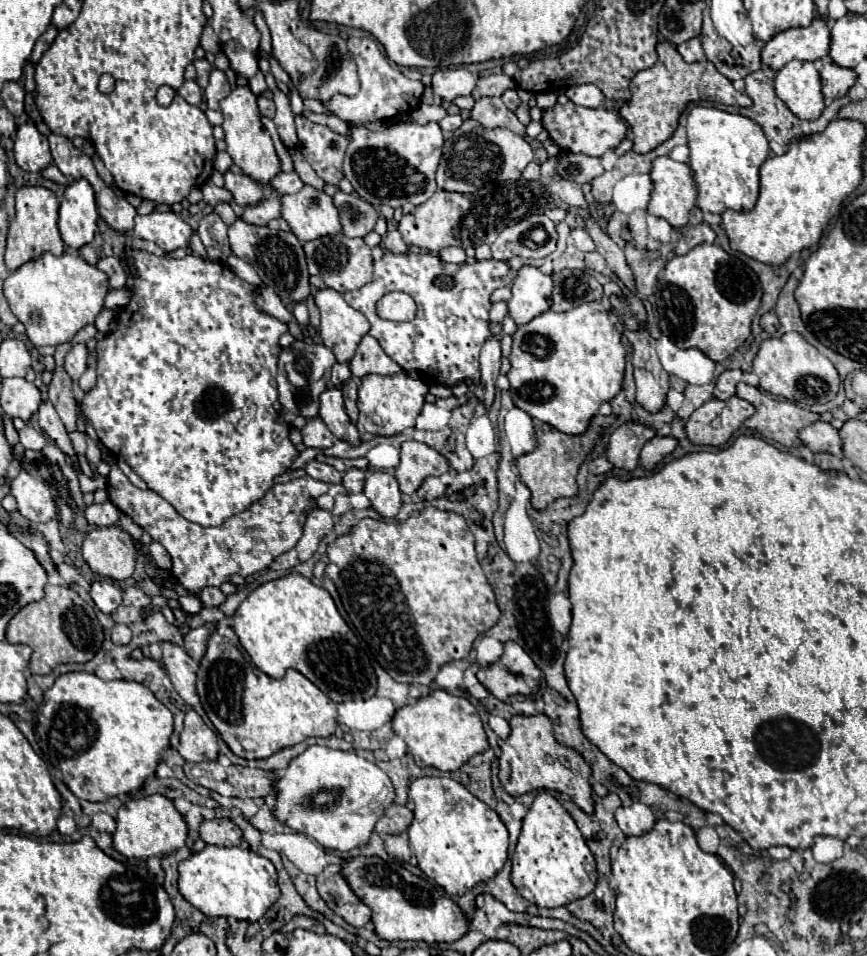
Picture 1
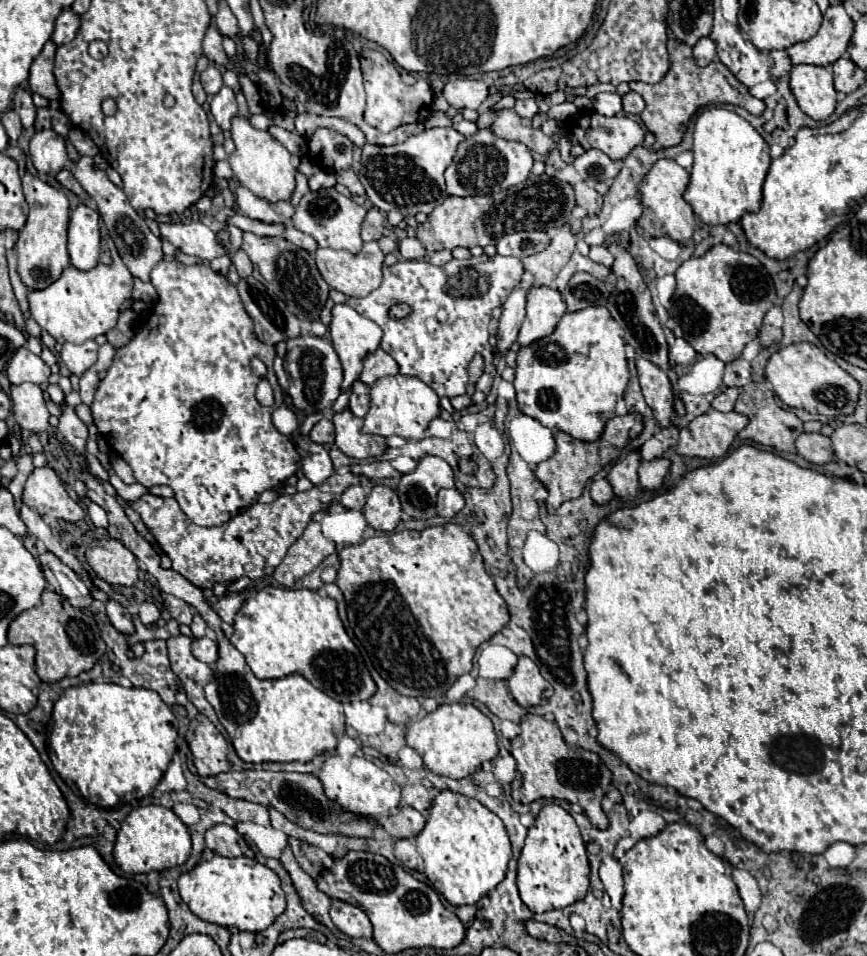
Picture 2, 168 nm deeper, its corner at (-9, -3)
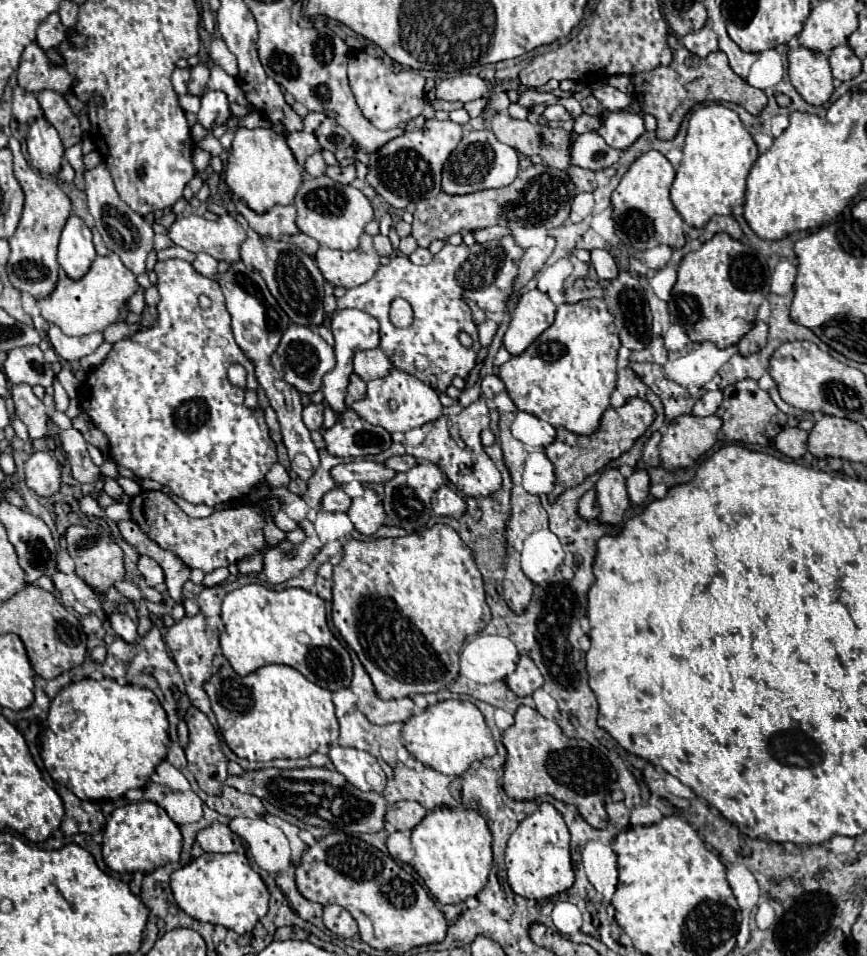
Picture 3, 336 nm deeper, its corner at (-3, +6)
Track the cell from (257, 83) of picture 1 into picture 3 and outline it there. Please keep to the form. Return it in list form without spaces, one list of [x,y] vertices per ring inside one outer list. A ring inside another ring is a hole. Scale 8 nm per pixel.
[[[213,37],[211,47],[209,47],[209,57],[211,57],[219,67],[223,67],[231,77],[235,77],[235,75],[239,73],[237,59],[235,59],[235,55],[227,49],[227,45],[223,43],[221,37]]]

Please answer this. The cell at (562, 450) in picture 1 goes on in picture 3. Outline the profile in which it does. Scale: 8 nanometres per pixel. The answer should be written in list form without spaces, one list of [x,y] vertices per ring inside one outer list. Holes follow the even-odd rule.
[[[632,397],[623,406],[617,409],[610,407],[603,413],[599,429],[593,435],[585,437],[585,447],[583,447],[583,437],[581,435],[575,435],[571,431],[559,427],[555,441],[549,447],[545,447],[545,455],[553,463],[555,477],[557,477],[555,491],[549,497],[557,497],[565,489],[577,487],[579,483],[583,483],[585,477],[603,469],[611,459],[617,459],[623,451],[629,451],[631,445],[635,443],[635,439],[641,437],[649,425],[653,423],[653,419],[655,419],[655,411],[651,409],[651,405],[645,403],[642,399]]]

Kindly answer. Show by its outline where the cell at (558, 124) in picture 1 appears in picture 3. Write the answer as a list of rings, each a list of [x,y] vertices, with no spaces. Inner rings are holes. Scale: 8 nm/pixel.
[[[611,111],[605,115],[603,125],[597,129],[597,133],[605,139],[607,145],[613,149],[627,149],[639,135],[645,133],[643,119],[631,111]]]

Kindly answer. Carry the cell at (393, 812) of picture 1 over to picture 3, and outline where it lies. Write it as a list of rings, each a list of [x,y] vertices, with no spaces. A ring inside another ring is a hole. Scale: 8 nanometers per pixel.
[[[397,801],[393,805],[389,805],[385,819],[397,829],[397,831],[411,831],[423,817],[427,815],[427,811],[415,803],[415,801]]]

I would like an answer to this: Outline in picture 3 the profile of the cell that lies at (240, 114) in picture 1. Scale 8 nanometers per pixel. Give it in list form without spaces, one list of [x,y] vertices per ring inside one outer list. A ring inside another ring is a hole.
[[[239,127],[229,149],[229,163],[225,167],[225,183],[235,199],[247,203],[253,211],[267,211],[273,205],[291,205],[303,181],[305,169],[295,161],[289,145],[273,129]]]

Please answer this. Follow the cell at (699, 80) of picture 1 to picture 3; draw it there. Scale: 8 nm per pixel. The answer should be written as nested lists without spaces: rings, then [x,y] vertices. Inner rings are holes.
[[[673,33],[667,39],[669,39],[671,51],[673,51],[671,65],[657,67],[647,73],[637,73],[631,79],[633,81],[633,97],[637,101],[641,101],[641,111],[649,113],[657,119],[657,131],[655,131],[657,139],[673,139],[679,131],[679,125],[681,125],[685,113],[697,103],[731,101],[731,103],[745,107],[751,115],[757,115],[767,105],[767,97],[761,89],[751,87],[745,79],[741,79],[739,75],[729,71],[727,55],[723,51],[713,51],[711,55],[701,59],[697,55],[691,55]]]

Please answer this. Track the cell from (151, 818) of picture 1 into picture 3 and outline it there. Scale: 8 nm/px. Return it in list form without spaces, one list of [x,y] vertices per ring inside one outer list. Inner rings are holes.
[[[151,801],[129,803],[111,813],[103,829],[103,859],[117,873],[151,873],[165,863],[175,863],[181,853],[181,831],[163,807]]]

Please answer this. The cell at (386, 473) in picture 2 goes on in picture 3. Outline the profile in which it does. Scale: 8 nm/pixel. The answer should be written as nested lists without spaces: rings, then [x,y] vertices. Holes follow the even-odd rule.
[[[399,455],[399,457],[391,457],[387,459],[383,465],[393,469],[393,471],[409,471],[417,461],[411,455]]]

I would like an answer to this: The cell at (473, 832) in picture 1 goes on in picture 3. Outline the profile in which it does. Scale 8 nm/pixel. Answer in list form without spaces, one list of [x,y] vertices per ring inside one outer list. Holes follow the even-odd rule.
[[[443,807],[427,813],[411,831],[411,843],[415,849],[413,869],[439,903],[461,903],[485,887],[493,867],[493,835],[477,809]]]

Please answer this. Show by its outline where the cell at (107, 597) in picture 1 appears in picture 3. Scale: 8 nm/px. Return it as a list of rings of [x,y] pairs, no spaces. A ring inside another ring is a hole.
[[[111,611],[111,613],[109,613],[109,623],[111,623],[113,631],[115,631],[121,639],[125,639],[125,641],[129,641],[129,643],[133,643],[133,641],[137,639],[137,623],[135,623],[129,615]]]

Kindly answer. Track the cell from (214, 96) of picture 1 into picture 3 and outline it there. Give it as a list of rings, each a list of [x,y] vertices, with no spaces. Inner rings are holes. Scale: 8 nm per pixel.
[[[205,91],[201,97],[201,109],[199,109],[199,123],[205,129],[213,129],[223,125],[229,119],[229,101],[223,91]]]

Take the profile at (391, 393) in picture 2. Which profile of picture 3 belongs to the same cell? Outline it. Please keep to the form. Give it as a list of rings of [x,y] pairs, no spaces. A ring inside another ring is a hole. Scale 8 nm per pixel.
[[[391,369],[389,375],[373,379],[367,383],[367,395],[361,401],[355,401],[351,405],[351,409],[355,409],[355,413],[365,419],[371,425],[381,425],[383,429],[387,429],[389,433],[401,431],[407,433],[411,429],[417,429],[421,425],[425,425],[427,421],[435,421],[441,417],[441,401],[439,395],[425,385],[423,381],[419,381],[417,377],[399,371],[399,369]]]

